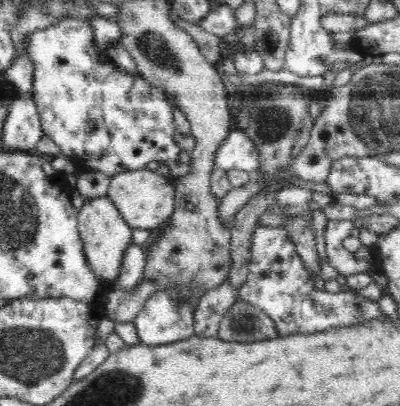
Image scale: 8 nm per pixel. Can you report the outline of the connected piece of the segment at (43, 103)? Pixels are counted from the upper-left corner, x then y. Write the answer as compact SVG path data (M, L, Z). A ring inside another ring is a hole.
M65 18L58 25L50 26L45 30L36 30L26 38L23 51L29 54L34 66L33 90L30 93L41 119L41 128L44 135L48 135L61 148L64 156L72 159L80 169L97 170L106 176L116 176L126 170L142 170L150 162L178 162L181 148L176 144L174 135L177 133L174 125L172 105L164 90L155 87L140 75L123 72L114 67L106 55L98 48L95 42L93 28L89 25L88 18Z

